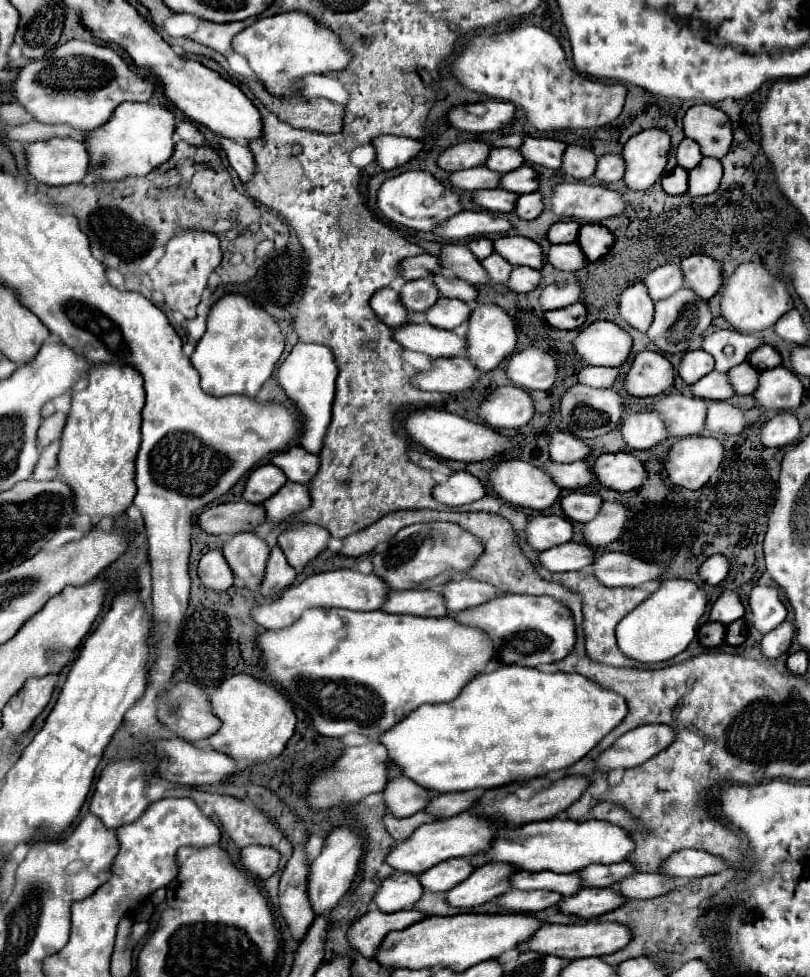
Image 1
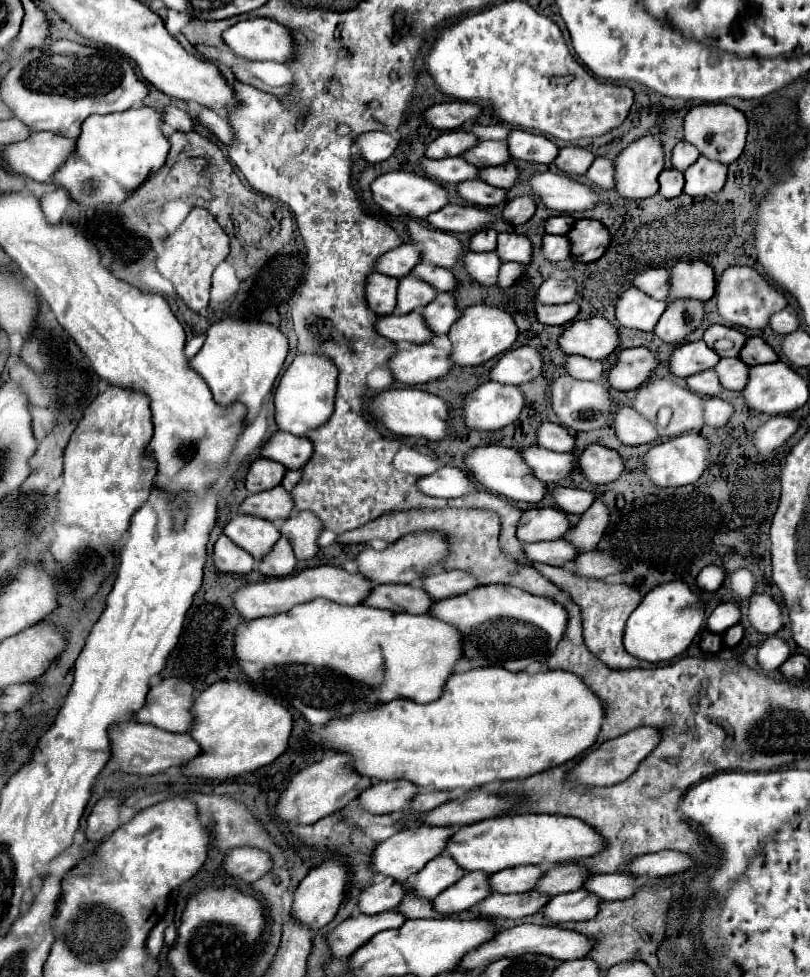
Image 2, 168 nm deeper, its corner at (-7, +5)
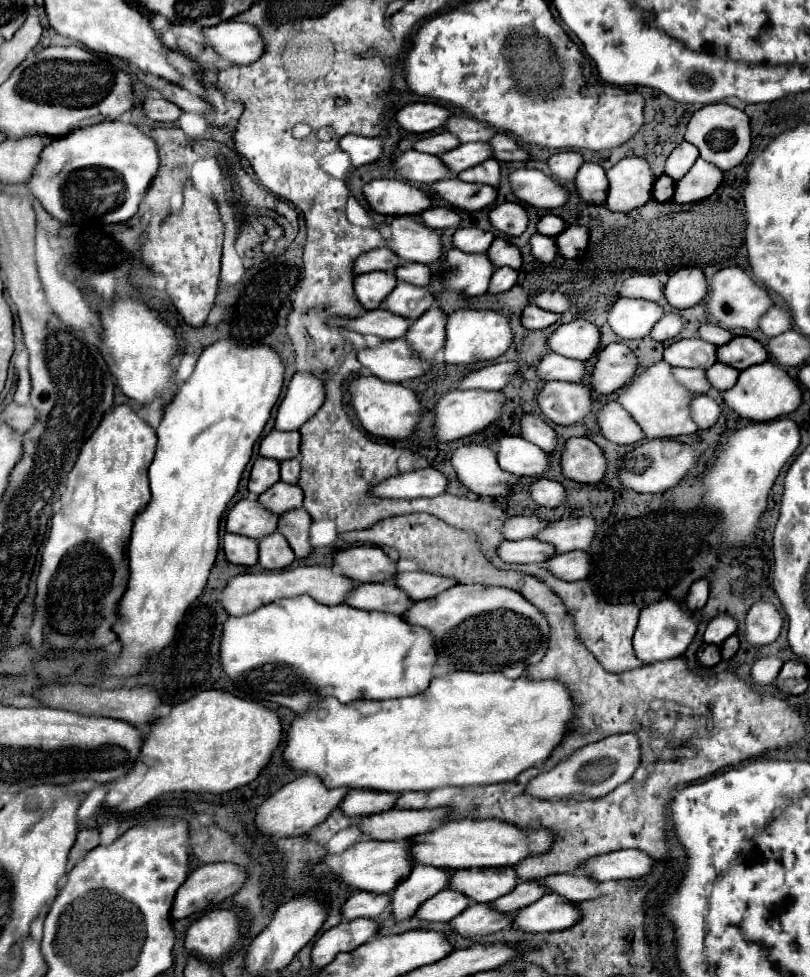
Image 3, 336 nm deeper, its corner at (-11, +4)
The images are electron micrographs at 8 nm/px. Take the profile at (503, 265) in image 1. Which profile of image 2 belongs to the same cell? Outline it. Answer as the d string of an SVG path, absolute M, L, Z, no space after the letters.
M468 251L464 257L464 265L466 265L466 271L476 281L480 281L482 285L494 285L498 281L498 271L500 271L502 261L496 255L496 251L492 251L492 253Z

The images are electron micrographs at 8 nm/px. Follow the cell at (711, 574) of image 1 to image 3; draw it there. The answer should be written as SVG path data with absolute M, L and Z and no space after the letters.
M698 580L698 582L694 582L694 584L690 586L690 590L688 590L686 600L684 600L686 608L688 608L690 612L700 610L700 608L706 604L706 600L708 600L708 590L710 590L708 580Z

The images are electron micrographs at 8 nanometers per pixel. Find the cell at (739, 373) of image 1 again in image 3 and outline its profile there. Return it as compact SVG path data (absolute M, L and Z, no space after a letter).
M716 362L712 368L706 370L706 378L708 378L710 386L716 388L716 390L720 390L720 392L728 390L728 388L736 382L736 376L738 376L738 374L740 374L740 372L738 372L736 368L724 366L724 364L720 364L720 362Z

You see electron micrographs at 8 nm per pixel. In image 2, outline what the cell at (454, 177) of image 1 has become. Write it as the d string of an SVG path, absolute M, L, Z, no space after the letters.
M448 157L448 159L422 159L422 167L426 175L440 183L462 183L470 179L480 179L480 167L468 163L462 157Z

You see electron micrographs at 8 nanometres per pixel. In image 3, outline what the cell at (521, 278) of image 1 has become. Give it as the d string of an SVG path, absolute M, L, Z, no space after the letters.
M496 268L496 272L492 274L492 280L490 280L490 286L488 286L488 294L500 294L500 292L506 292L510 290L518 280L518 270L514 268Z

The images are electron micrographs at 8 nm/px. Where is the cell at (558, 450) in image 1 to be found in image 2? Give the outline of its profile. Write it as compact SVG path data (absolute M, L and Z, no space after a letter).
M546 421L538 429L538 445L544 449L550 449L550 451L572 453L576 447L576 439L568 433L566 427Z

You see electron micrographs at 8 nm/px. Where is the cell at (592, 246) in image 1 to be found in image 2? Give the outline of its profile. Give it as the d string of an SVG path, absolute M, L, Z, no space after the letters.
M580 219L568 233L568 239L572 243L572 257L580 263L592 263L604 255L612 237L600 221Z

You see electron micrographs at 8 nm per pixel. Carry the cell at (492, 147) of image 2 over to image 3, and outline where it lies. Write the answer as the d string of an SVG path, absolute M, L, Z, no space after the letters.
M470 142L470 144L460 144L458 148L448 150L448 152L440 154L438 158L444 162L450 176L458 176L462 170L472 168L490 156L492 156L492 152L486 142Z

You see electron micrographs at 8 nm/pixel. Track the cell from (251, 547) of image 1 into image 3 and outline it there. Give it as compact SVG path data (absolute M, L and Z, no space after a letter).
M240 500L226 516L226 530L250 538L264 538L276 532L278 514L264 508L258 500Z

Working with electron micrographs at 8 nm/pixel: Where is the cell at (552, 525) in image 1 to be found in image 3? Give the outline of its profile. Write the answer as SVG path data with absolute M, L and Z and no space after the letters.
M514 516L508 518L502 524L502 536L506 540L522 540L522 538L530 538L532 532L536 532L536 528L540 528L540 524L546 524L540 518L528 518L528 516Z

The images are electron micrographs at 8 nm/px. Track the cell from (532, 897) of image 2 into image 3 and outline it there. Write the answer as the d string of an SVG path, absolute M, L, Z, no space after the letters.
M472 904L450 922L450 928L462 938L476 938L480 932L490 934L490 932L508 928L512 922L512 916L514 914L492 912L488 904Z

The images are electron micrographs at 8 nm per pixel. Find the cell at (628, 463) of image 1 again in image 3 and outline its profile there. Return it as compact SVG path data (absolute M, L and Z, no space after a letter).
M568 438L560 456L562 474L574 482L596 484L604 478L606 460L590 438Z

